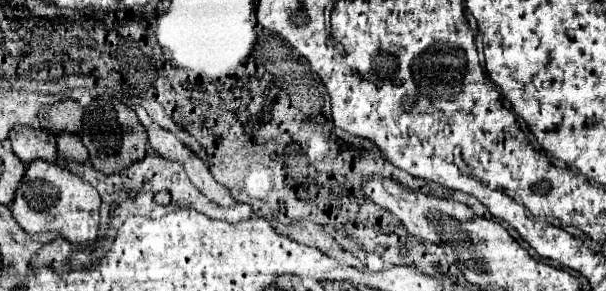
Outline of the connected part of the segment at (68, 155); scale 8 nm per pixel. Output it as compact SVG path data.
M60 132L56 134L56 142L58 142L58 156L62 156L64 160L76 160L76 162L88 160L88 150L78 134Z

